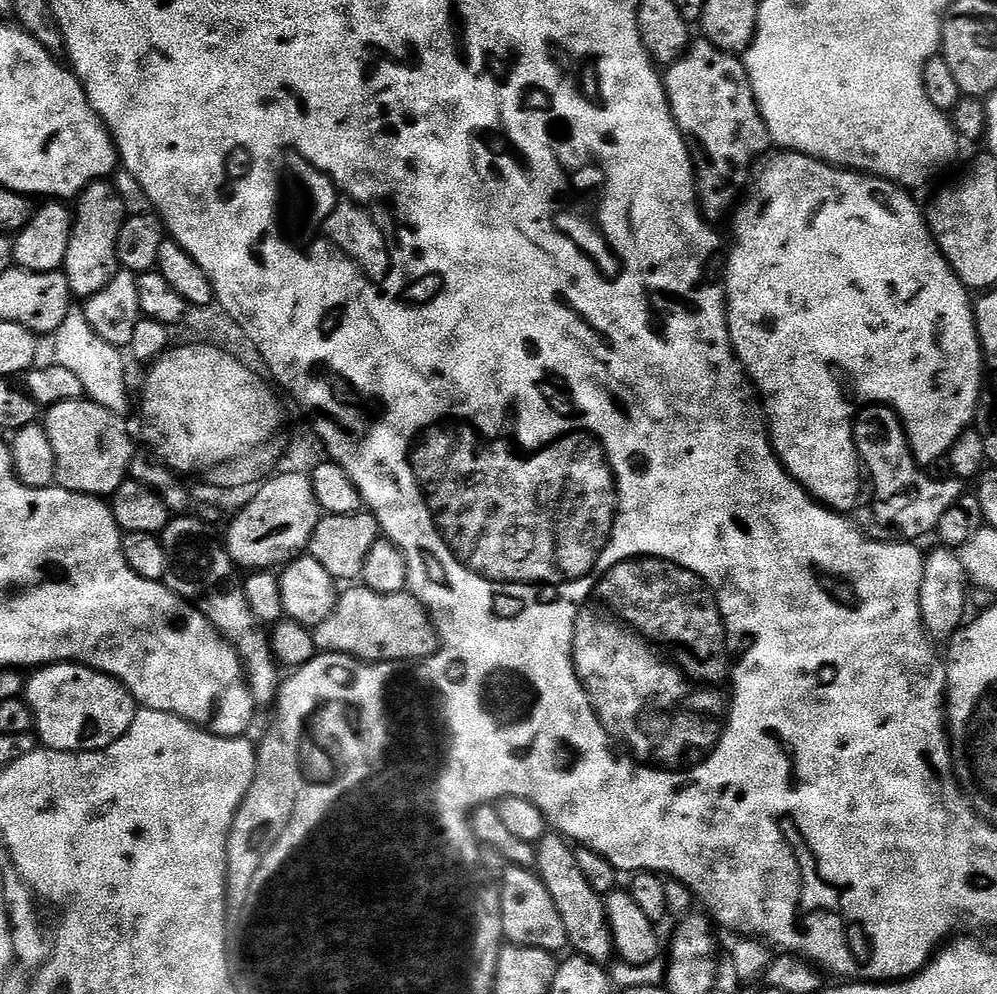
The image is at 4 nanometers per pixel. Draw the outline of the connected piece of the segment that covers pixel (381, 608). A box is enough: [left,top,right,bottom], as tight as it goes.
[311,586,440,664]

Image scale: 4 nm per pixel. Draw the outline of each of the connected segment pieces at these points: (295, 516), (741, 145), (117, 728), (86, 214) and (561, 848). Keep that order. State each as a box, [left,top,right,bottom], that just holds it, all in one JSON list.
[[226,472,322,570],[662,38,773,222],[26,662,138,752],[62,182,126,298],[535,834,616,966]]

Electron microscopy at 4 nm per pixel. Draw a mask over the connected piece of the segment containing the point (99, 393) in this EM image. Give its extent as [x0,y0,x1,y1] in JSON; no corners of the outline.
[50,307,128,413]

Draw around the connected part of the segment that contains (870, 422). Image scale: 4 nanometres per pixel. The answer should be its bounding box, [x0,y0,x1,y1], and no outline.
[852,404,965,538]

